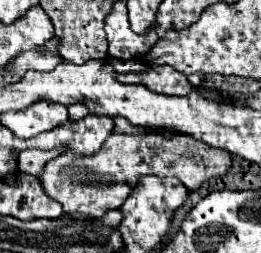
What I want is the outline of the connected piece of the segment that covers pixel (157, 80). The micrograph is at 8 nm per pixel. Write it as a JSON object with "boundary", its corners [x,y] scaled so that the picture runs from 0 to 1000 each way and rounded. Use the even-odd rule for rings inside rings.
{"boundary":[[[598,261],[544,292],[452,292],[452,316],[498,332],[552,332],[590,364],[651,372],[651,379],[720,372],[736,348],[736,332],[713,316],[713,292],[682,292],[682,277],[651,277],[651,261]]]}

